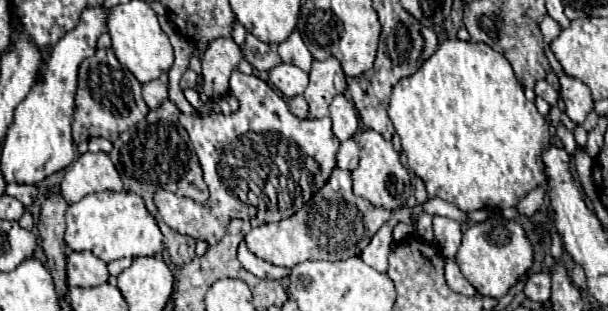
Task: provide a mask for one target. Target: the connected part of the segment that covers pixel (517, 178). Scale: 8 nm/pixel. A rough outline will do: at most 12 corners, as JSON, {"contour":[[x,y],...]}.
{"contour":[[444,41],[388,117],[428,195],[508,209],[548,123],[510,61]]}

